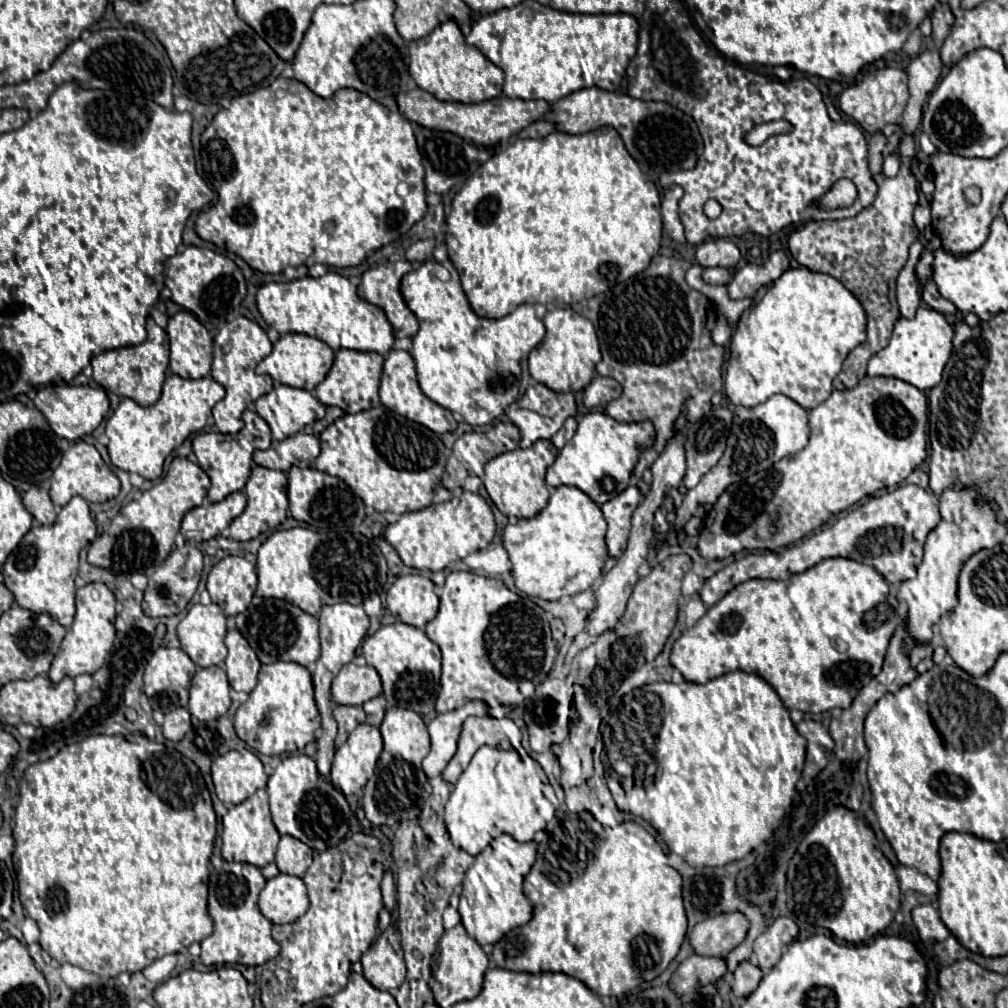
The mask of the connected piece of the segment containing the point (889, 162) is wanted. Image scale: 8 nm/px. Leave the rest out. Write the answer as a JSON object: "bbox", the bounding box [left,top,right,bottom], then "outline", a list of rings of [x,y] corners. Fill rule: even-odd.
{"bbox":[883,153,901,177],"outline":[[[893,153],[893,155],[885,157],[885,163],[883,163],[883,175],[885,175],[885,177],[895,177],[897,171],[899,171],[899,167],[901,167],[899,155]]]}

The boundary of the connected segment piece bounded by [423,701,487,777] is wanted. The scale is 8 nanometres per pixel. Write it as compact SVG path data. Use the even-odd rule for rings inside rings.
M473 701L465 707L435 715L435 719L429 723L431 751L423 759L423 771L427 773L427 777L439 775L447 767L449 759L455 755L463 721L471 715L483 717L483 713L487 713L487 705L483 701Z

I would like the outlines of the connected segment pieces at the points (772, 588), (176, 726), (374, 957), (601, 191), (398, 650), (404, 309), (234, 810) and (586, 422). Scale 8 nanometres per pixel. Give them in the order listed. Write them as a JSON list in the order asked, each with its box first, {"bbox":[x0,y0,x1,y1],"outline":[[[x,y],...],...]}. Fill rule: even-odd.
[{"bbox":[671,557,899,713],"outline":[[[831,557],[831,559],[823,559],[821,563],[817,563],[815,567],[803,571],[803,573],[797,573],[797,575],[791,575],[789,579],[785,581],[765,581],[765,579],[749,579],[741,585],[737,585],[735,589],[731,589],[719,603],[715,603],[713,607],[707,609],[707,613],[703,615],[703,619],[699,619],[699,623],[691,629],[687,629],[673,645],[673,651],[671,651],[671,663],[675,669],[679,669],[683,673],[683,677],[691,683],[707,683],[715,677],[721,677],[729,671],[735,671],[735,669],[741,669],[745,673],[755,673],[759,677],[763,677],[775,691],[777,695],[781,697],[781,701],[785,703],[787,709],[799,709],[803,713],[823,713],[823,711],[829,711],[829,709],[847,709],[851,705],[851,701],[855,699],[855,695],[859,693],[859,689],[869,683],[873,677],[879,675],[881,667],[883,667],[883,657],[885,657],[885,651],[887,651],[887,645],[889,645],[889,639],[895,631],[899,623],[899,615],[897,615],[897,597],[893,597],[889,593],[889,583],[885,583],[885,579],[881,579],[881,575],[865,565],[865,563],[857,563],[853,559],[843,559],[843,557]]]},{"bbox":[161,707,191,741],"outline":[[[179,707],[179,709],[171,711],[171,713],[167,713],[161,729],[163,729],[163,735],[169,741],[181,741],[187,735],[187,731],[191,729],[191,715],[189,715],[189,711]]]},{"bbox":[361,927,405,991],"outline":[[[389,927],[379,935],[377,943],[361,957],[363,977],[381,991],[395,991],[405,981],[403,949],[397,941],[395,931]]]},{"bbox":[445,127,661,319],"outline":[[[599,127],[583,135],[557,131],[545,139],[517,139],[495,153],[455,195],[445,243],[473,311],[479,317],[501,319],[523,303],[563,305],[609,291],[649,267],[661,247],[661,231],[655,183],[643,175],[617,131]]]},{"bbox":[363,623,441,721],"outline":[[[405,623],[381,627],[375,635],[363,641],[363,657],[377,669],[383,681],[383,697],[387,699],[387,707],[417,711],[425,721],[435,715],[433,703],[441,691],[441,651],[421,629]]]},{"bbox":[361,261,419,337],"outline":[[[409,261],[383,263],[369,269],[361,277],[361,295],[365,301],[381,307],[393,325],[395,337],[413,337],[419,331],[419,321],[413,311],[405,305],[401,295],[401,279],[413,269]]]},{"bbox":[223,791,279,869],"outline":[[[257,791],[253,797],[245,799],[239,805],[229,807],[227,815],[223,817],[223,859],[227,861],[239,861],[239,863],[251,863],[259,869],[269,865],[275,859],[275,851],[279,845],[279,833],[271,821],[269,813],[269,799],[263,791]]]},{"bbox":[547,411,653,505],"outline":[[[599,411],[585,413],[573,439],[559,451],[555,463],[547,469],[547,485],[579,487],[597,505],[603,505],[625,491],[625,487],[629,487],[629,479],[639,457],[637,447],[649,447],[651,443],[653,427],[649,423],[617,423],[615,419]]]}]

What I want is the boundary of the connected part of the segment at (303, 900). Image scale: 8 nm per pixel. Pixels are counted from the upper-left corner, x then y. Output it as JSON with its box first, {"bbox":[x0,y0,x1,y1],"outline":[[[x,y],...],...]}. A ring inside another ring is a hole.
{"bbox":[259,873,309,925],"outline":[[[279,873],[277,877],[269,879],[261,891],[259,909],[269,921],[277,925],[295,923],[309,909],[305,883],[299,877]]]}

